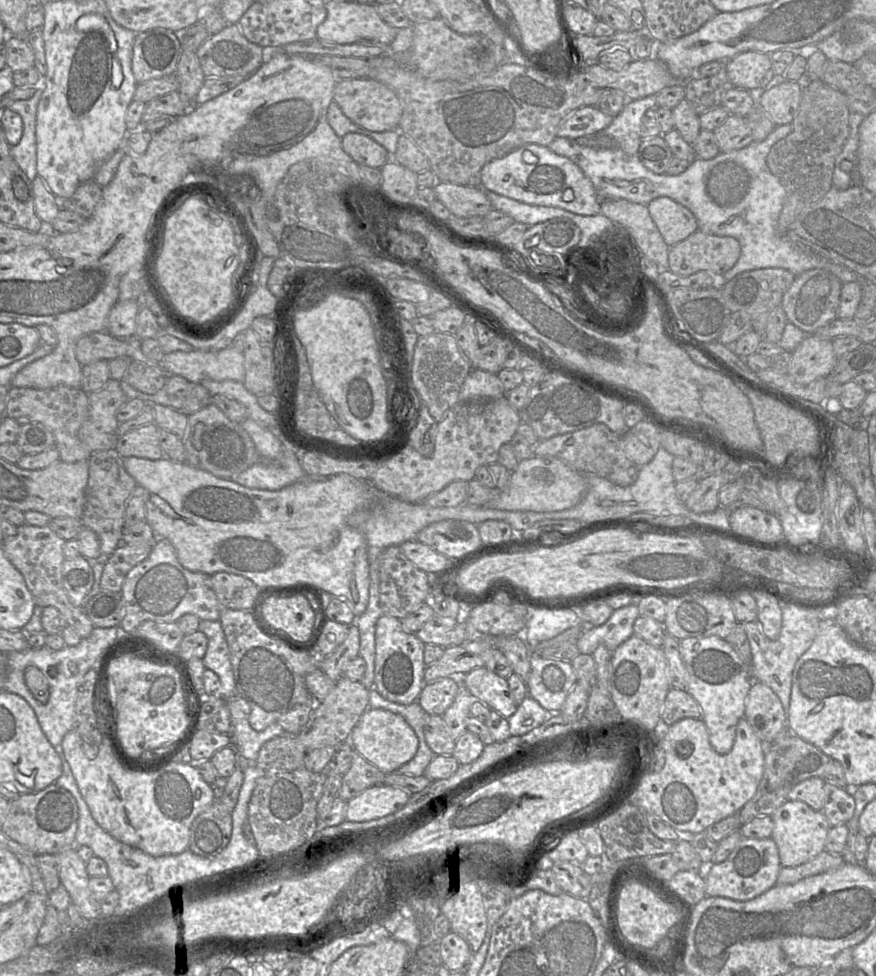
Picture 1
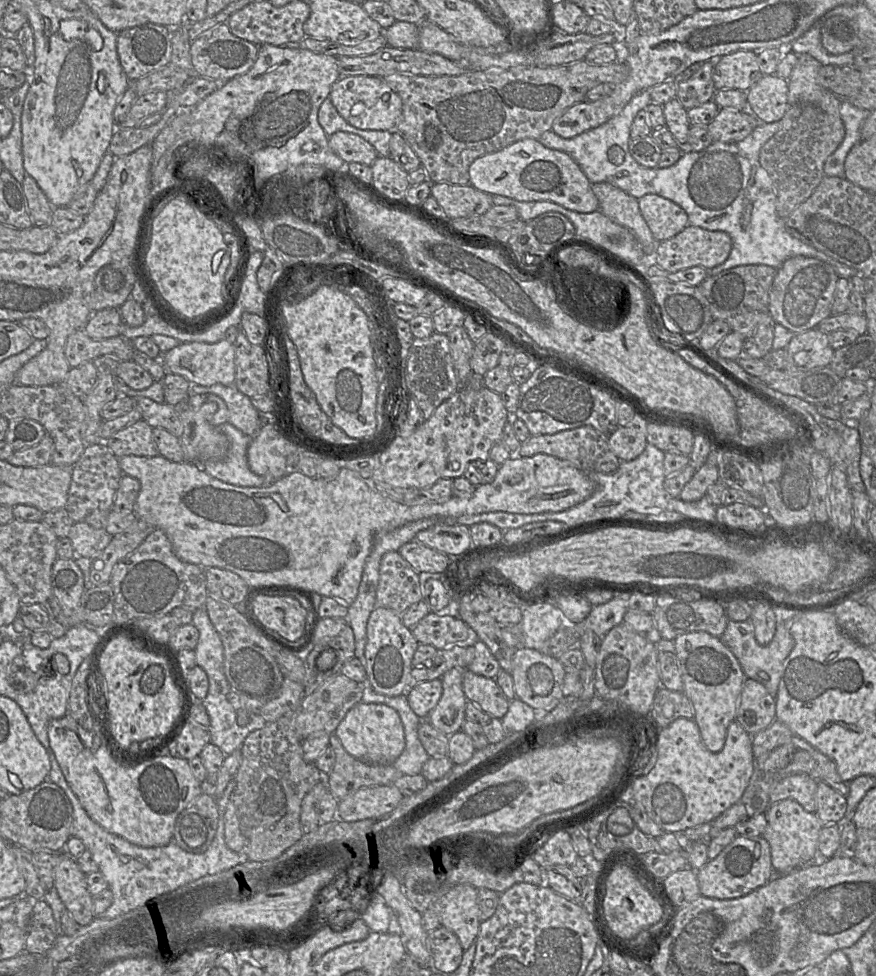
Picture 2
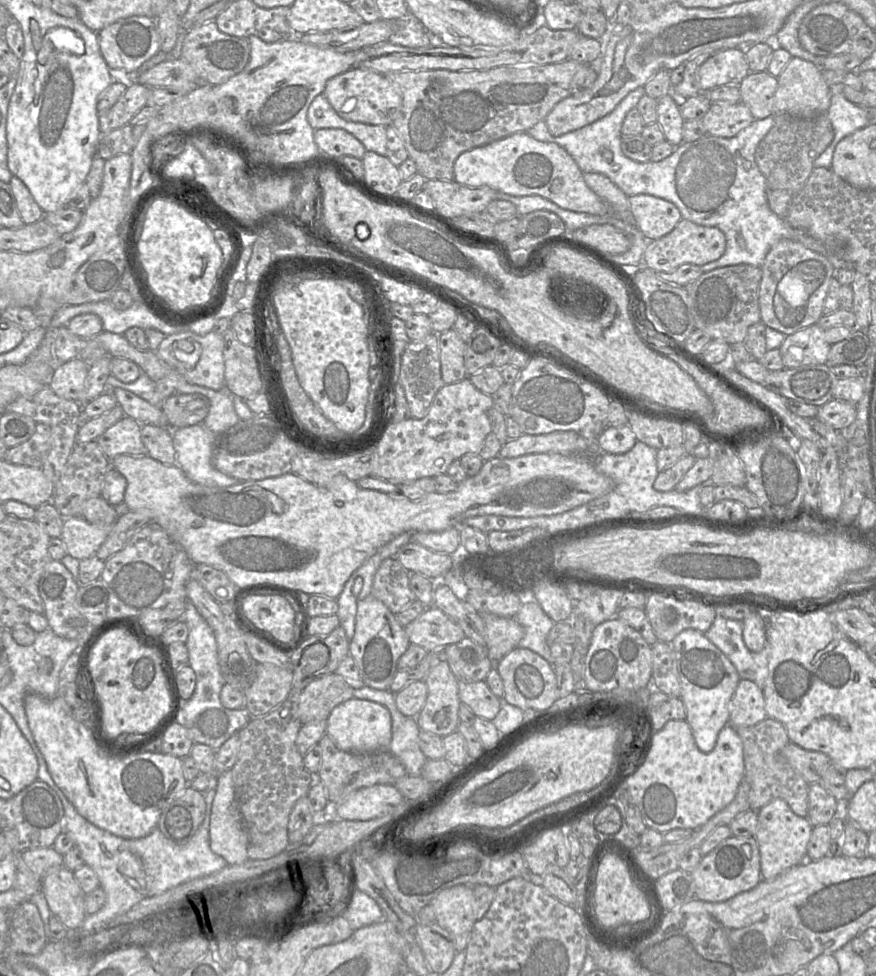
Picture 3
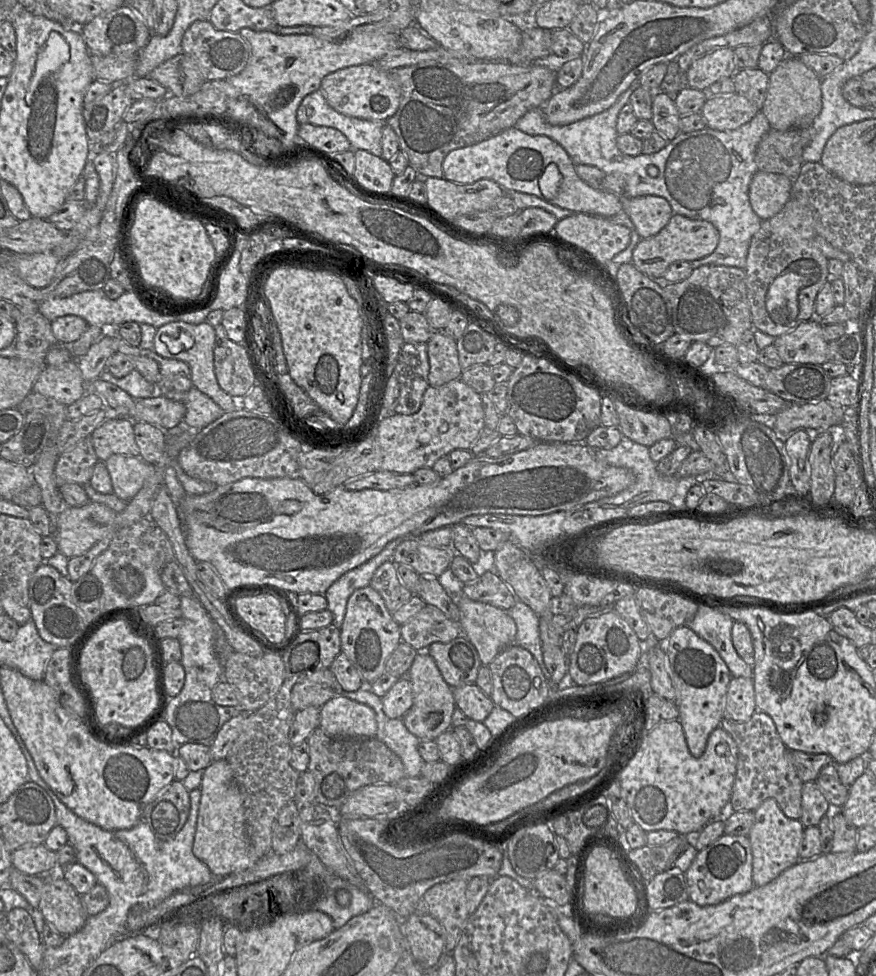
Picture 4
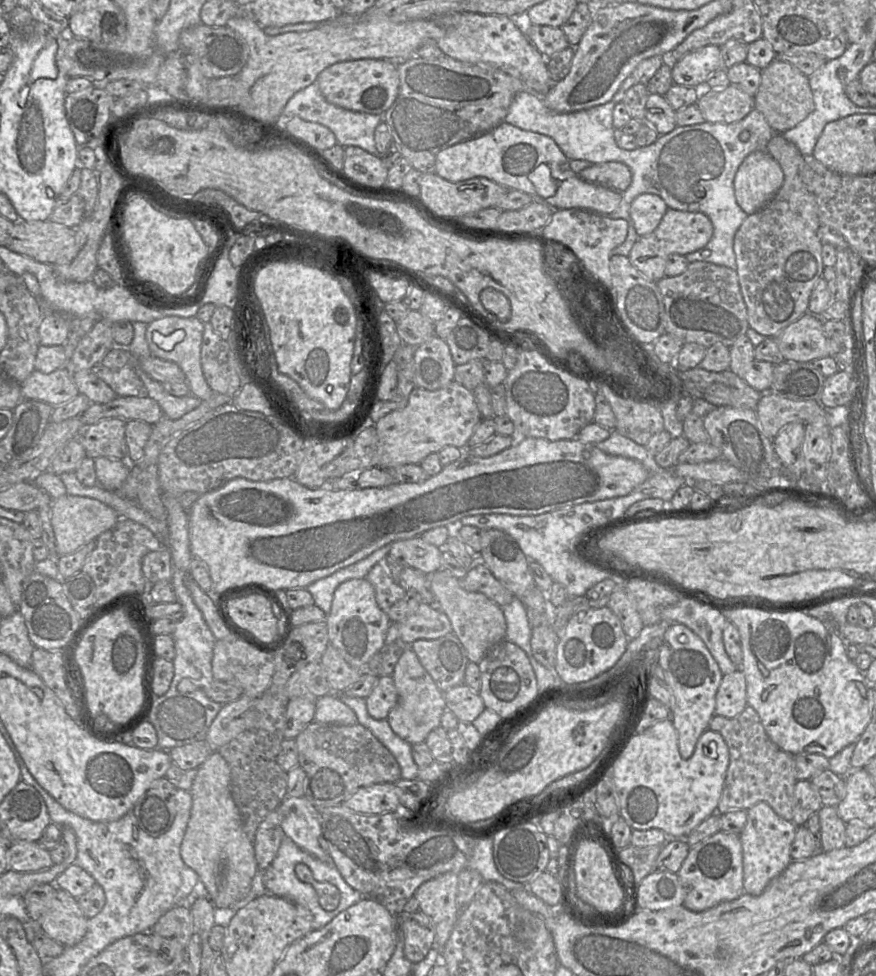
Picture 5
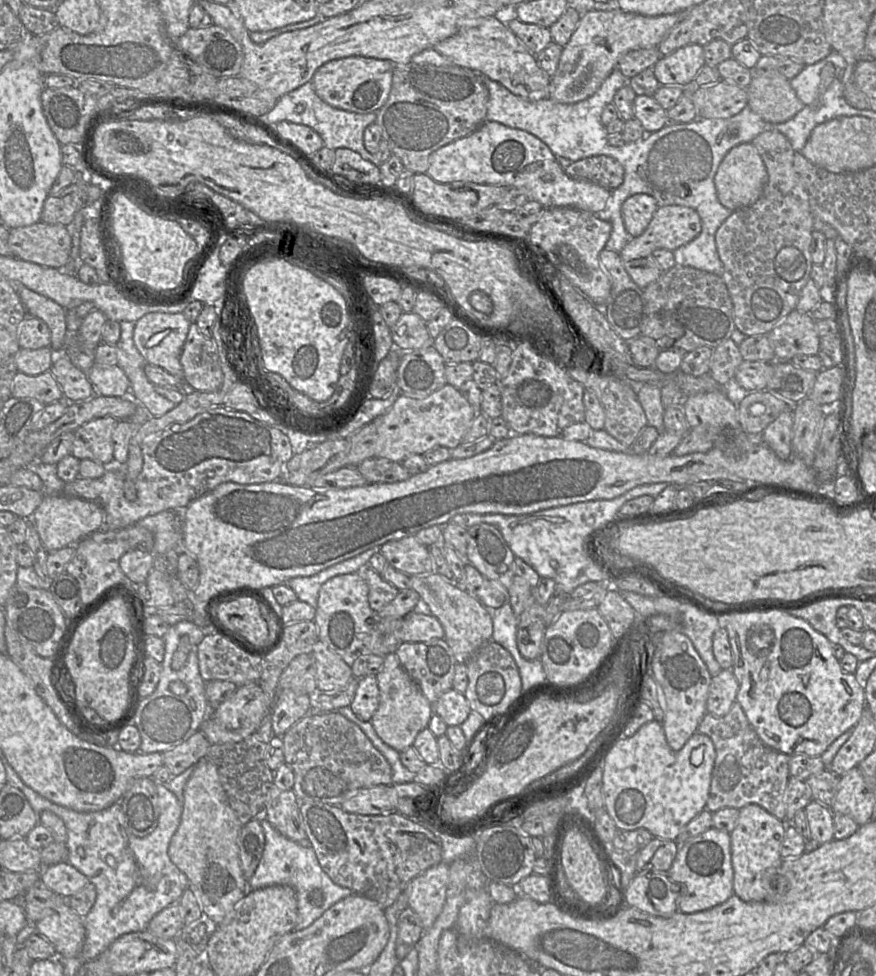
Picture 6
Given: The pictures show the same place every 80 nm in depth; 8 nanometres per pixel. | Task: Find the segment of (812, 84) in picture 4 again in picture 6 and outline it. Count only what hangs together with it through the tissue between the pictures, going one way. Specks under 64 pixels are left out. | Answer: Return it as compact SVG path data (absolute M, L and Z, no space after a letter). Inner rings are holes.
M750 70L752 79L746 89L748 105L763 120L783 123L803 109L804 104L785 76L774 70Z

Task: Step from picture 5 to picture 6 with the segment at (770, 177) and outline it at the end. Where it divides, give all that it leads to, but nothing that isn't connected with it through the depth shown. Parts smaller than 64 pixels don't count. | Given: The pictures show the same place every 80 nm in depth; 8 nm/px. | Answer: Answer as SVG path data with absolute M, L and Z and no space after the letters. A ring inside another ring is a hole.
M751 143L733 147L724 157L716 172L714 183L720 203L735 211L755 203L767 182L767 170L757 149Z

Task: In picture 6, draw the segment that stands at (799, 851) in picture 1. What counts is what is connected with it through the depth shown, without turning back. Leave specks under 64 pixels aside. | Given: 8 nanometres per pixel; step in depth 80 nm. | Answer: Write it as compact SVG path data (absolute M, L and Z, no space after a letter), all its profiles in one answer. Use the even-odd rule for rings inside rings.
M749 804L739 809L735 828L730 832L731 862L734 871L733 891L744 902L775 901L787 891L787 879L779 876L776 869L783 861L782 842L786 831L786 821L779 820L757 804Z

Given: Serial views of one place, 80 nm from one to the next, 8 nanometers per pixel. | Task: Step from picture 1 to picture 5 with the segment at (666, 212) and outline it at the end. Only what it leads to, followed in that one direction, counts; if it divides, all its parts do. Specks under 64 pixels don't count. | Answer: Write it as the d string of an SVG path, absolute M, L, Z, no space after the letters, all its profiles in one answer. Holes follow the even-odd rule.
M640 194L631 202L629 220L639 237L652 233L659 225L668 206L655 194Z

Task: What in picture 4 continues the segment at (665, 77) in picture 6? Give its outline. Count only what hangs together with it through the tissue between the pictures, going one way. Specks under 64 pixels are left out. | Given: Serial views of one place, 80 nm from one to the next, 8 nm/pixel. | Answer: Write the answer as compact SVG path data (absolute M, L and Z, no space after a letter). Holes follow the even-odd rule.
M718 48L691 64L687 71L687 85L704 90L721 78L732 78L737 70L733 48Z

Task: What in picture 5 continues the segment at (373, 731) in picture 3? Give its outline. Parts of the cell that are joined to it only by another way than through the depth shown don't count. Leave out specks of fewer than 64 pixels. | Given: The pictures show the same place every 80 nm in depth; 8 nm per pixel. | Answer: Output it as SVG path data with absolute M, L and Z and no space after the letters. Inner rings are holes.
M330 693L316 700L314 722L354 725L358 723L358 719L353 709L338 694Z

